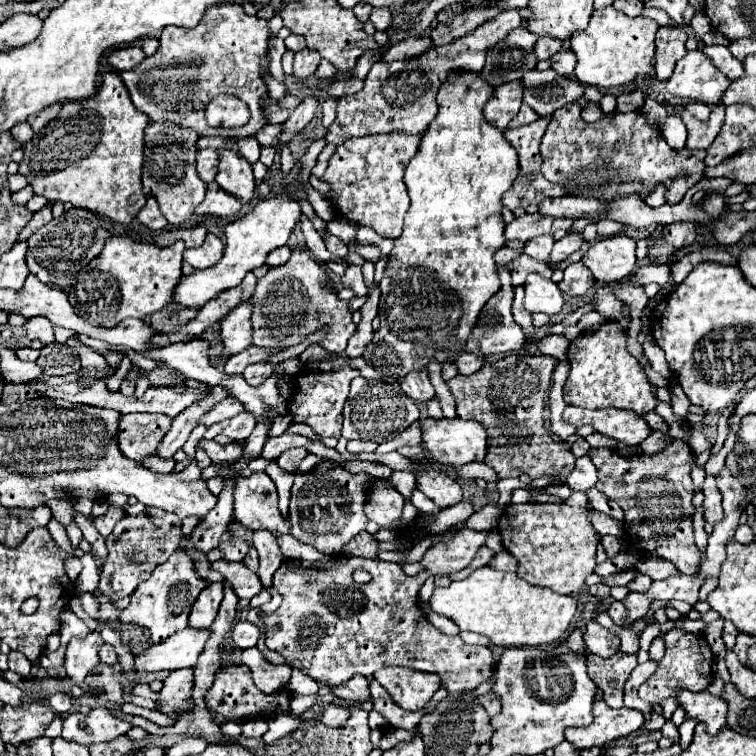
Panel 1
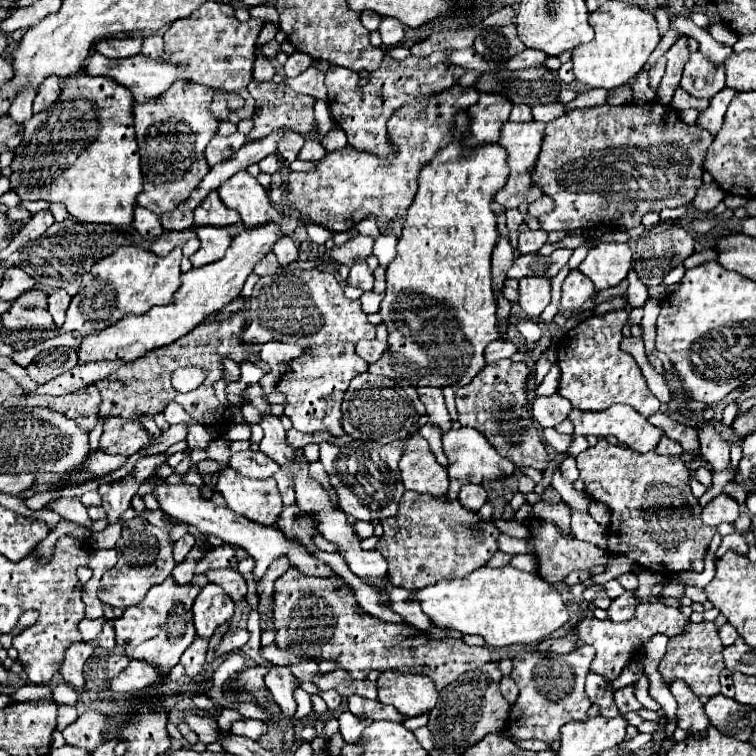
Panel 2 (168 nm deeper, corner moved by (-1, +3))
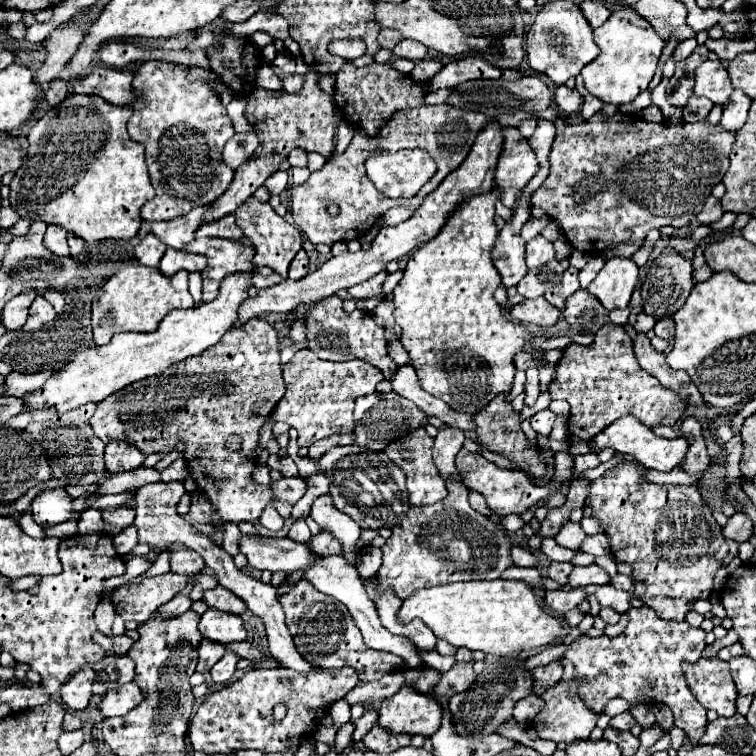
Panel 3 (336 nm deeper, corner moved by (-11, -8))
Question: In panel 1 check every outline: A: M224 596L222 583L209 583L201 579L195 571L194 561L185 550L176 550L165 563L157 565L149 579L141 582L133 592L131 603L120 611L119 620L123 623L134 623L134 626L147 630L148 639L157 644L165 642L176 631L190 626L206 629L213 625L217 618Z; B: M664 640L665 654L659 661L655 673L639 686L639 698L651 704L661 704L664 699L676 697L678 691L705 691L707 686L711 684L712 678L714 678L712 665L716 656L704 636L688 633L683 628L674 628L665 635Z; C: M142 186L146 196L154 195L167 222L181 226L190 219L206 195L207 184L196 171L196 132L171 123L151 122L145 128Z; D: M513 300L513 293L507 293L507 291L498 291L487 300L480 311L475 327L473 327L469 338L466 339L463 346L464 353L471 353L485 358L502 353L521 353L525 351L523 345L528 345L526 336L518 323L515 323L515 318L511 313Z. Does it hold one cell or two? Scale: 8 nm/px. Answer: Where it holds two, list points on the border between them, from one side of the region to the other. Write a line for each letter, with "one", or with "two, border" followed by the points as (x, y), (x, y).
A: two, border (207, 584), (196, 596), (190, 607), (187, 617), (188, 625)
B: one
C: one
D: one

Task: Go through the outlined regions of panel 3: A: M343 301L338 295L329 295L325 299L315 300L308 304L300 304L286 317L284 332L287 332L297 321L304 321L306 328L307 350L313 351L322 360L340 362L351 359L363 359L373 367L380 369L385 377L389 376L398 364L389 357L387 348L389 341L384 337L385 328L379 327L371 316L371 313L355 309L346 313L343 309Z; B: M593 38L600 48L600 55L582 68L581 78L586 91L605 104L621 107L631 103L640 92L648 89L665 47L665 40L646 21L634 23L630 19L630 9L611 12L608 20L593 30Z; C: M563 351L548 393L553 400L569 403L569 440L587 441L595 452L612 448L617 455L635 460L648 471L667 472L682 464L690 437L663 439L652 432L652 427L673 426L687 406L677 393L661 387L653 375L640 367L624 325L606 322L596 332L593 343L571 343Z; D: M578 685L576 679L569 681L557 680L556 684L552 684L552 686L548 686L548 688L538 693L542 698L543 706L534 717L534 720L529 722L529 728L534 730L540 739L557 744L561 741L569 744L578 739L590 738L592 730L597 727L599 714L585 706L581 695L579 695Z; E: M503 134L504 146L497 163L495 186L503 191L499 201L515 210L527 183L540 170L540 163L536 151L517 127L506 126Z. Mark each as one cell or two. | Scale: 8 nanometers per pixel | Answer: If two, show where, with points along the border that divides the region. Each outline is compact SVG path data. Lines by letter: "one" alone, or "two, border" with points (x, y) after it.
A: one
B: one
C: two, border (651, 428), (635, 416), (626, 414), (605, 426), (588, 441)
D: one
E: one

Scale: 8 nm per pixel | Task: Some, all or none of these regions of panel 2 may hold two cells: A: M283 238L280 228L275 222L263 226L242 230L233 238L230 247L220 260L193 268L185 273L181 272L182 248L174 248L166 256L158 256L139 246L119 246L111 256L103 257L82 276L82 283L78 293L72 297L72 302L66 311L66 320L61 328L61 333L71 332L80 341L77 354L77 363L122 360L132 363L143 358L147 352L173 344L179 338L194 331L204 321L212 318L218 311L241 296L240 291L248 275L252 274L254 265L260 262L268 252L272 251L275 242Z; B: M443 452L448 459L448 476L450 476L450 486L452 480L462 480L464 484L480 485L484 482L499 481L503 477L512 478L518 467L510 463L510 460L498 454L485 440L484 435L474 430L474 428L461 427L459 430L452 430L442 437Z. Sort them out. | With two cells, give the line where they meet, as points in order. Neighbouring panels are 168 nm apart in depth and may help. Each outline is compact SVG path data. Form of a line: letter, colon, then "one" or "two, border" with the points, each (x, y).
A: two, border (183, 273), (179, 287), (167, 303), (154, 305), (143, 314), (124, 315), (80, 338)
B: one

